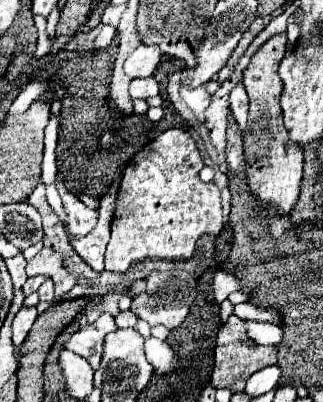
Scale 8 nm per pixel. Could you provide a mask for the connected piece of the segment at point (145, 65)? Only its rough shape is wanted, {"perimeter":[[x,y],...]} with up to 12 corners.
{"perimeter":[[139,45],[125,61],[129,77],[149,77],[161,51]]}

